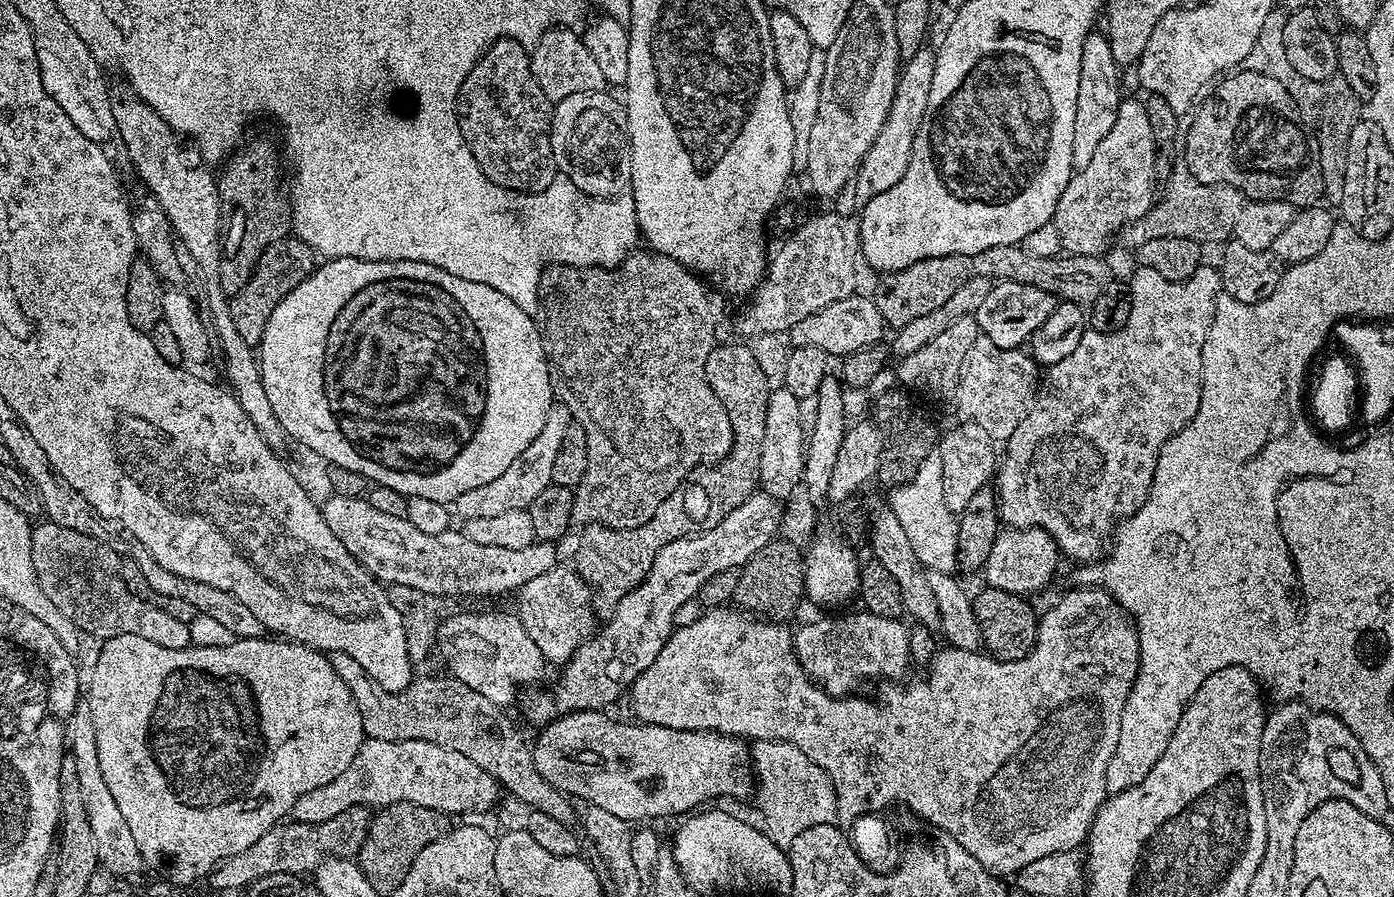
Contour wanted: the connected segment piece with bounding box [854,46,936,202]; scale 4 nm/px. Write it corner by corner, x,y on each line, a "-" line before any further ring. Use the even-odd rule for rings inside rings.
928,46
919,48
914,58
903,61
890,114
886,114
886,122
874,146
870,146
866,158
860,163
860,169
856,171
854,177
854,189
856,188
857,194
861,196
861,201
865,202
872,196
890,190
890,186
897,184
902,174
906,174
914,138
918,134
922,114
926,114
926,102
930,102
930,86
934,82
935,65
936,53

